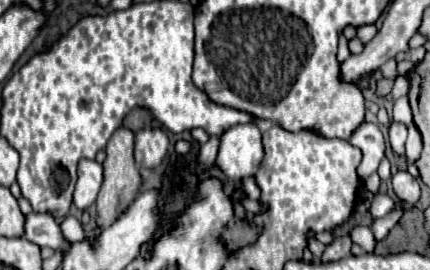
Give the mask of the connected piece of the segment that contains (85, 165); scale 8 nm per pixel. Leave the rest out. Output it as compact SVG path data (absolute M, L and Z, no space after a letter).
M82 160L78 164L78 184L74 190L74 204L78 208L88 208L94 204L98 190L102 186L102 164L96 160Z

